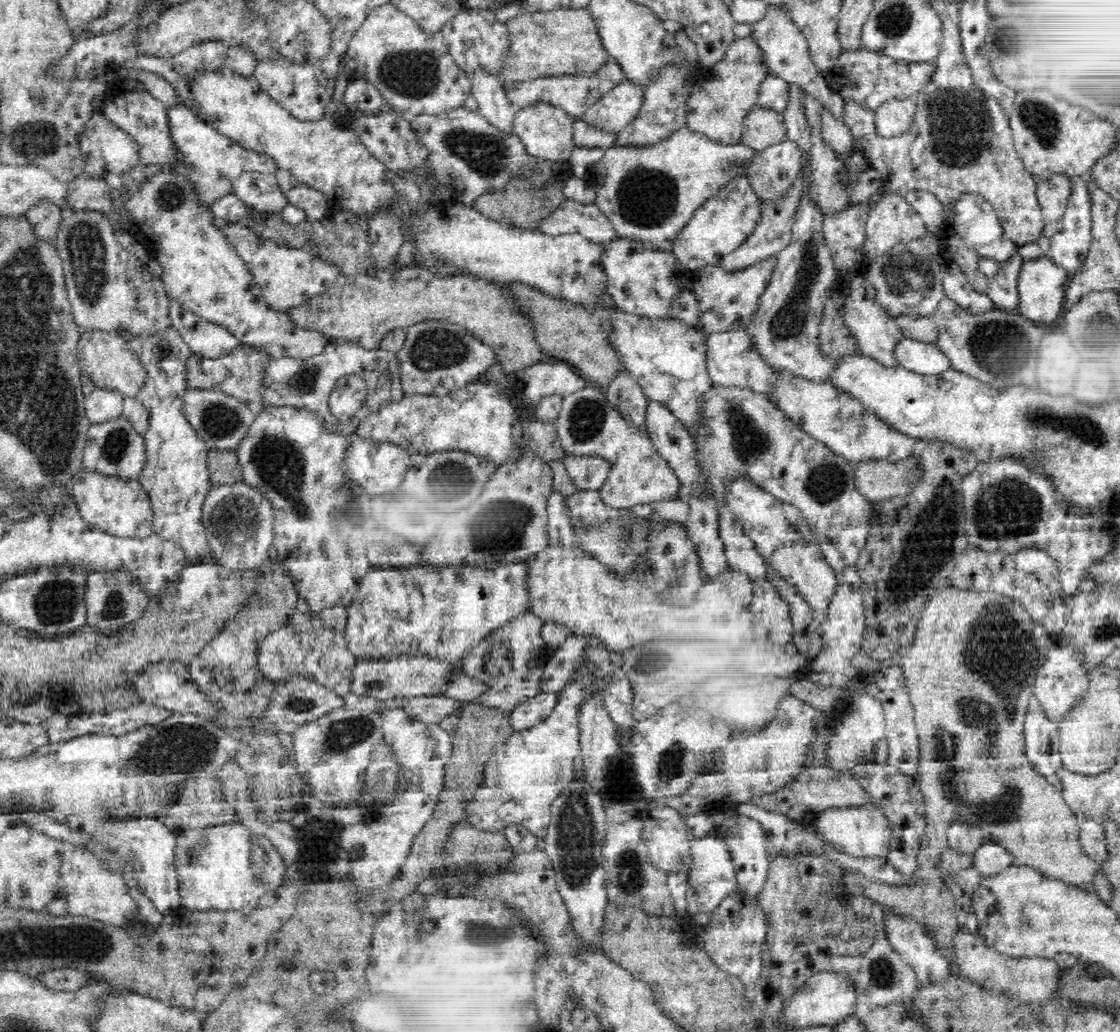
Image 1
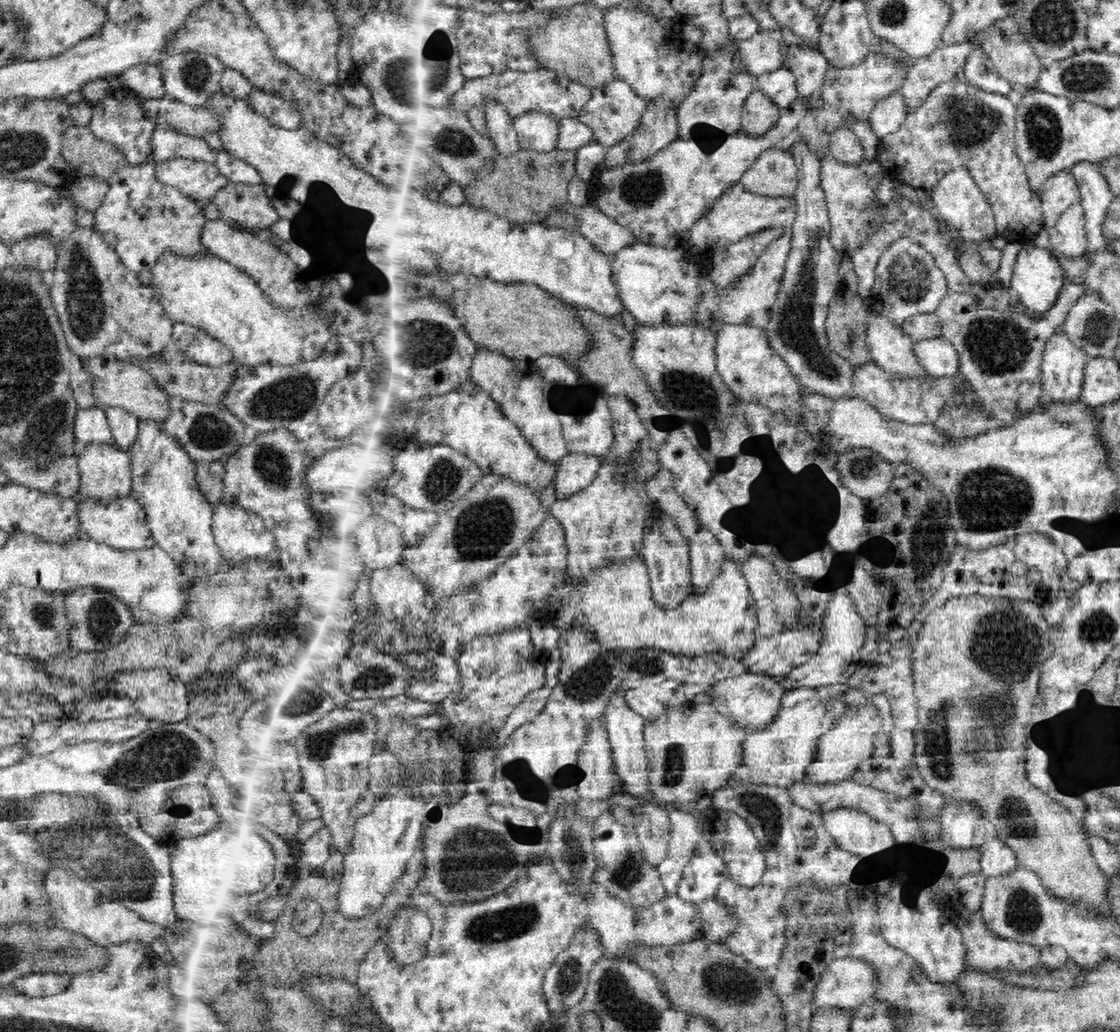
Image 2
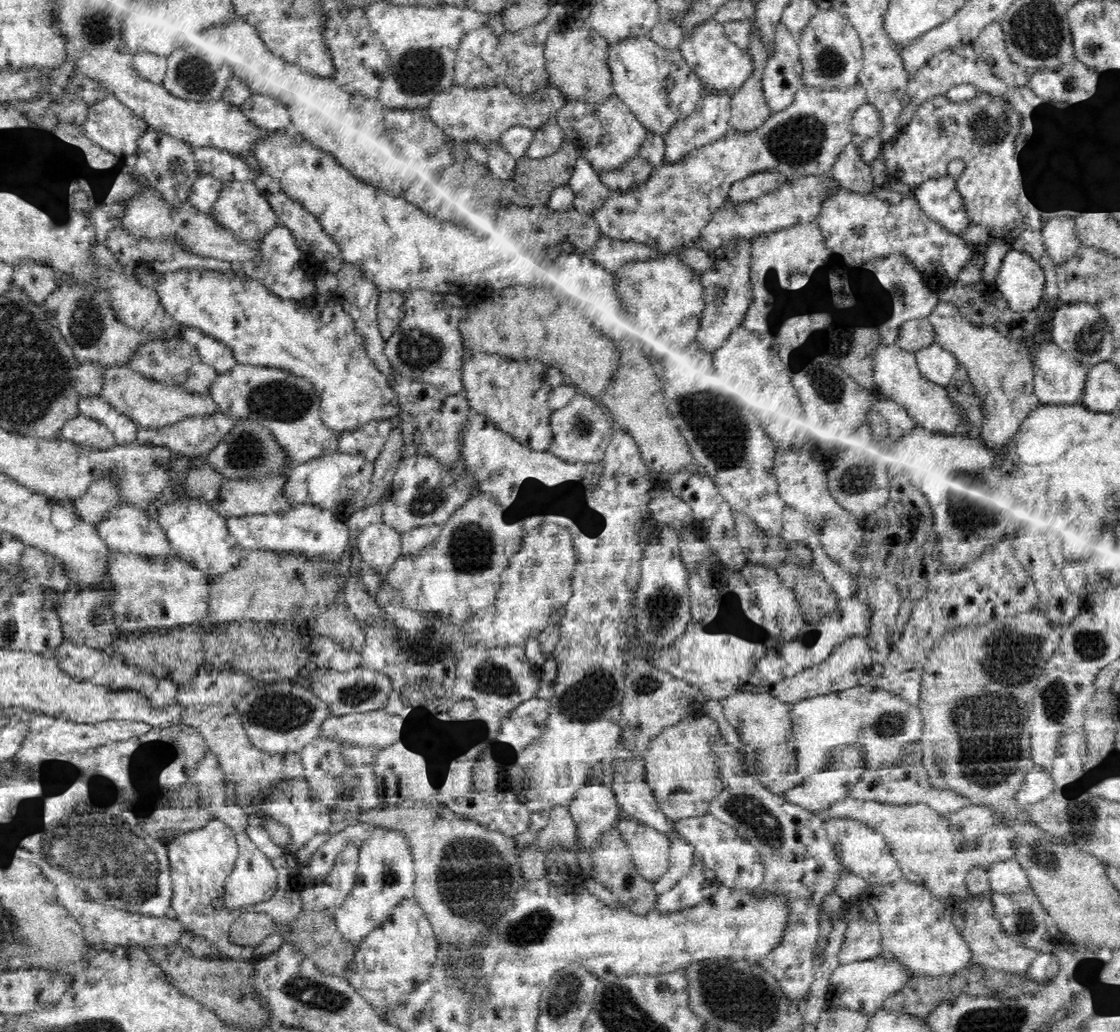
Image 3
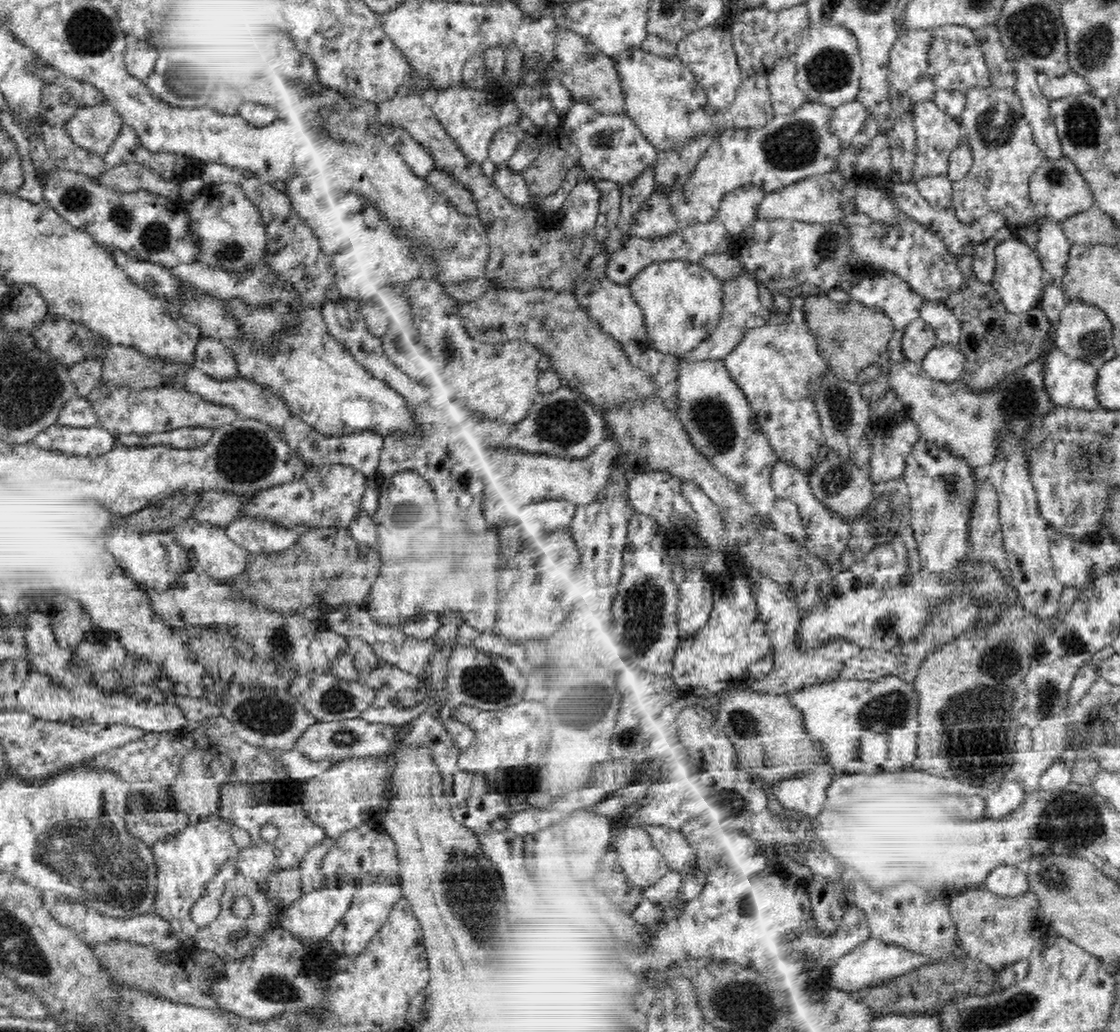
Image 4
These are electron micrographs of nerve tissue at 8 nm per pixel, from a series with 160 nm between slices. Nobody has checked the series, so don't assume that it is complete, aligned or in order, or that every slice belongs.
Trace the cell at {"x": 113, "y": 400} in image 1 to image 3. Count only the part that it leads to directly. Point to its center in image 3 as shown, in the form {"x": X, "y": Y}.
{"x": 84, "y": 430}

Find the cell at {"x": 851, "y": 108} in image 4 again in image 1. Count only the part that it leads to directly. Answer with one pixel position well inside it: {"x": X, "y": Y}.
{"x": 896, "y": 116}

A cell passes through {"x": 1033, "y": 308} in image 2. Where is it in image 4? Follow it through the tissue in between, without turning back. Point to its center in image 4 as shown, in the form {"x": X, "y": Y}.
{"x": 1018, "y": 279}

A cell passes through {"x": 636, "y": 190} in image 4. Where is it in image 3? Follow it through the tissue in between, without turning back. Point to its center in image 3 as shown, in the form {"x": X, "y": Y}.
{"x": 636, "y": 171}

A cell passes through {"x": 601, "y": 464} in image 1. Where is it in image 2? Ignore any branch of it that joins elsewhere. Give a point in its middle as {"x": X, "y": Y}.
{"x": 576, "y": 471}

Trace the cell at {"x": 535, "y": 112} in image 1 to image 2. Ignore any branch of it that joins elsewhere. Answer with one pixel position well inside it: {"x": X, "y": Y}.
{"x": 537, "y": 130}

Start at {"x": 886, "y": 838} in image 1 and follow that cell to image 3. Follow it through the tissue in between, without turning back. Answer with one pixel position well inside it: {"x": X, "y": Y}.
{"x": 864, "y": 852}

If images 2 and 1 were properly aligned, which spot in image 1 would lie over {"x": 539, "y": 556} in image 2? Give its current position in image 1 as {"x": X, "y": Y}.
{"x": 537, "y": 563}

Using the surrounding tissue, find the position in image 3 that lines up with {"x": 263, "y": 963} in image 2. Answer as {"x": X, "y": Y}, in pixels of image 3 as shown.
{"x": 266, "y": 973}

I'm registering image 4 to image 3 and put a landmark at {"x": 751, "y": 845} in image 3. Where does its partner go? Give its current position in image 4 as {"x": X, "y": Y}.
{"x": 742, "y": 838}

